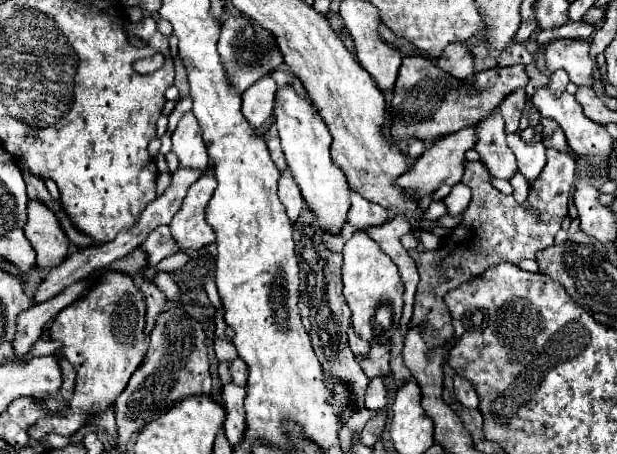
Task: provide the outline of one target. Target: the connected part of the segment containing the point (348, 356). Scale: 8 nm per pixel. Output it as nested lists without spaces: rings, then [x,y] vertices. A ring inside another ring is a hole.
[[[304,208],[302,216],[294,224],[294,242],[296,242],[296,254],[300,262],[300,296],[304,304],[310,308],[310,338],[312,338],[312,348],[322,364],[324,374],[330,374],[350,386],[350,392],[356,400],[356,404],[364,402],[364,392],[368,386],[368,376],[362,372],[358,366],[346,338],[346,330],[350,326],[350,308],[342,296],[342,278],[340,278],[340,268],[342,268],[342,256],[330,252],[322,244],[322,230],[314,222],[314,214]]]

